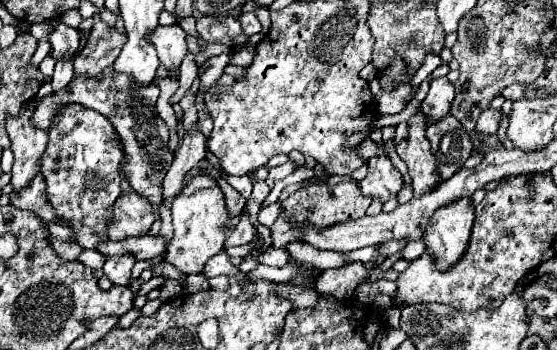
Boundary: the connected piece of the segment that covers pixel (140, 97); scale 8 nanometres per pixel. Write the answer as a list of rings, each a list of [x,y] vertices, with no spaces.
[[[109,66],[109,70],[105,70],[101,80],[89,80],[85,76],[79,76],[75,82],[69,84],[69,88],[63,88],[57,94],[53,92],[51,96],[45,96],[41,106],[35,108],[31,122],[35,128],[47,130],[51,116],[53,116],[53,106],[57,106],[61,102],[77,102],[77,104],[83,104],[85,108],[93,108],[93,110],[101,112],[103,116],[111,118],[111,124],[115,126],[115,130],[117,130],[119,138],[123,140],[123,146],[129,154],[129,162],[125,164],[125,172],[129,174],[129,182],[137,194],[147,198],[151,204],[159,205],[161,218],[159,234],[167,238],[168,245],[173,238],[173,225],[170,207],[163,205],[161,184],[163,184],[163,178],[165,178],[165,174],[173,162],[173,154],[167,148],[169,128],[159,118],[159,114],[155,110],[159,86],[157,84],[127,86],[127,84],[129,84],[129,78],[125,78],[123,74],[121,74],[121,78],[113,78],[113,66]]]

